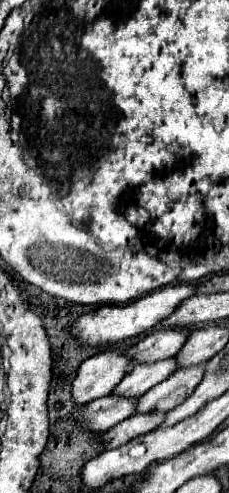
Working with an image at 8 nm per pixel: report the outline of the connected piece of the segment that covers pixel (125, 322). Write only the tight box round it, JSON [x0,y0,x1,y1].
[73,284,199,346]

